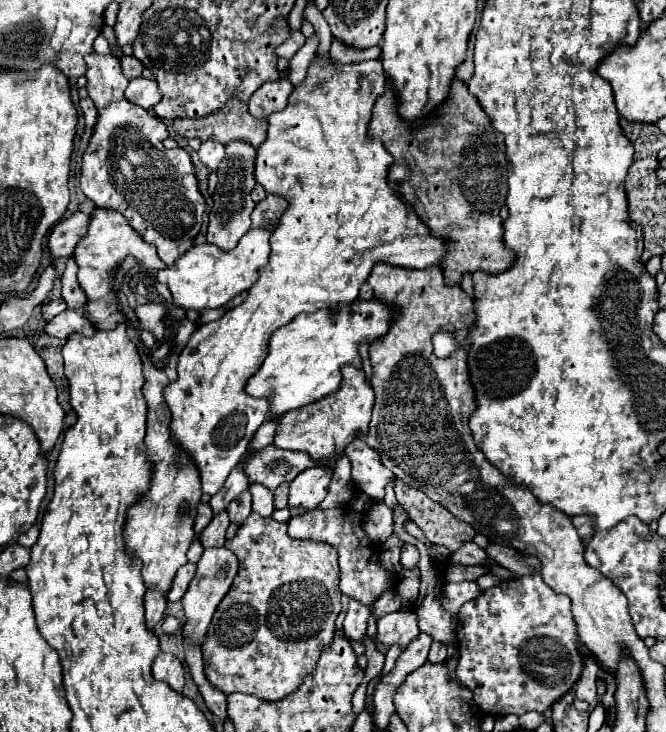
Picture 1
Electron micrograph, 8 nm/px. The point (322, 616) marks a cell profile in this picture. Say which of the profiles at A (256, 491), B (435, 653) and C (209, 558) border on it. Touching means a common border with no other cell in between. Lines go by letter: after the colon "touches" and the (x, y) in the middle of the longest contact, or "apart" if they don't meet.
A: touches (261, 515)
B: apart
C: touches (226, 592)

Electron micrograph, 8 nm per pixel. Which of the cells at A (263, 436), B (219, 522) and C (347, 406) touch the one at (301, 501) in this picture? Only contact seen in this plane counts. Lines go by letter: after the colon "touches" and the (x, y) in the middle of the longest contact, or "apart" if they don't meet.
A: apart
B: apart
C: touches (323, 466)

